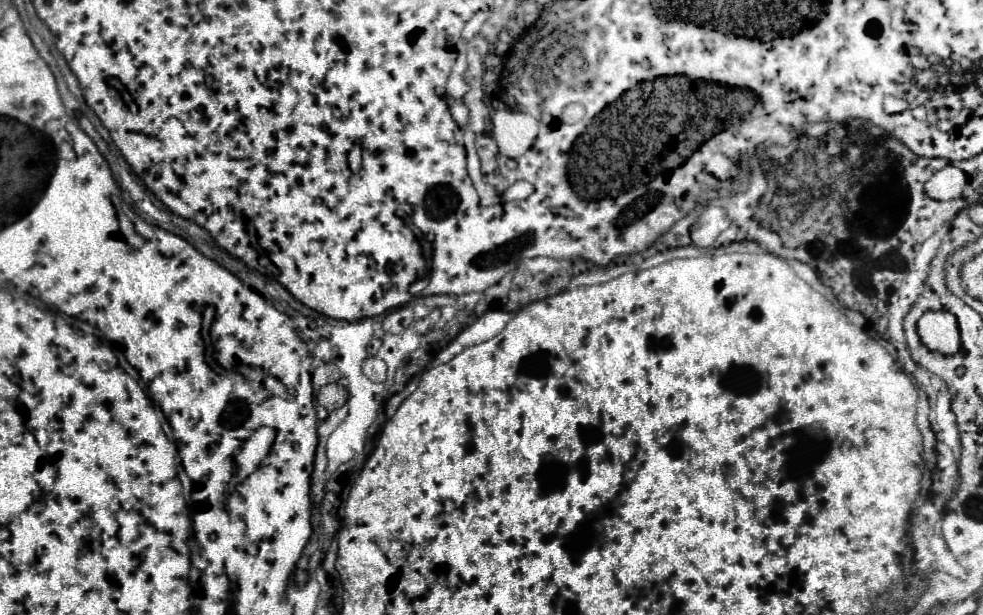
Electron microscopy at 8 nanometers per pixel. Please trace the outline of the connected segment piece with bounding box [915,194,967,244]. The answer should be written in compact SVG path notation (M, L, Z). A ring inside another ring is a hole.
M923 194L923 226L915 226L915 242L923 244L945 222L951 222L955 212L963 206L967 206L963 196L957 200L939 202L939 200L933 200L927 194Z

